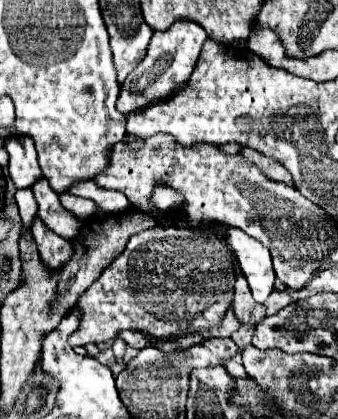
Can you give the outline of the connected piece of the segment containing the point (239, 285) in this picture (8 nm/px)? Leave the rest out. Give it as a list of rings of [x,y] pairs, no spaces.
[[[236,271],[236,287],[234,287],[236,295],[234,295],[234,301],[232,301],[232,307],[234,307],[234,313],[236,317],[242,321],[242,323],[260,323],[264,319],[264,305],[256,303],[252,299],[252,293],[246,285],[246,279],[242,277],[240,271]]]

